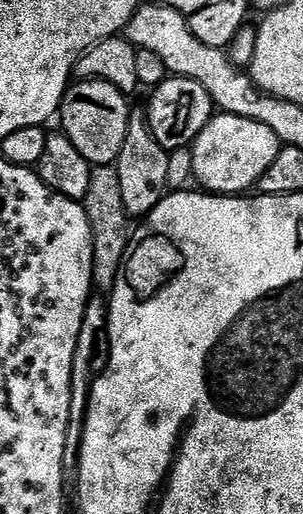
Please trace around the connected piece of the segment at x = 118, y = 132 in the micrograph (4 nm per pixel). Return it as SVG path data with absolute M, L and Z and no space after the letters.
M82 79L66 90L59 111L60 127L91 166L116 163L129 127L131 107L128 102L128 97L113 84L97 79Z

